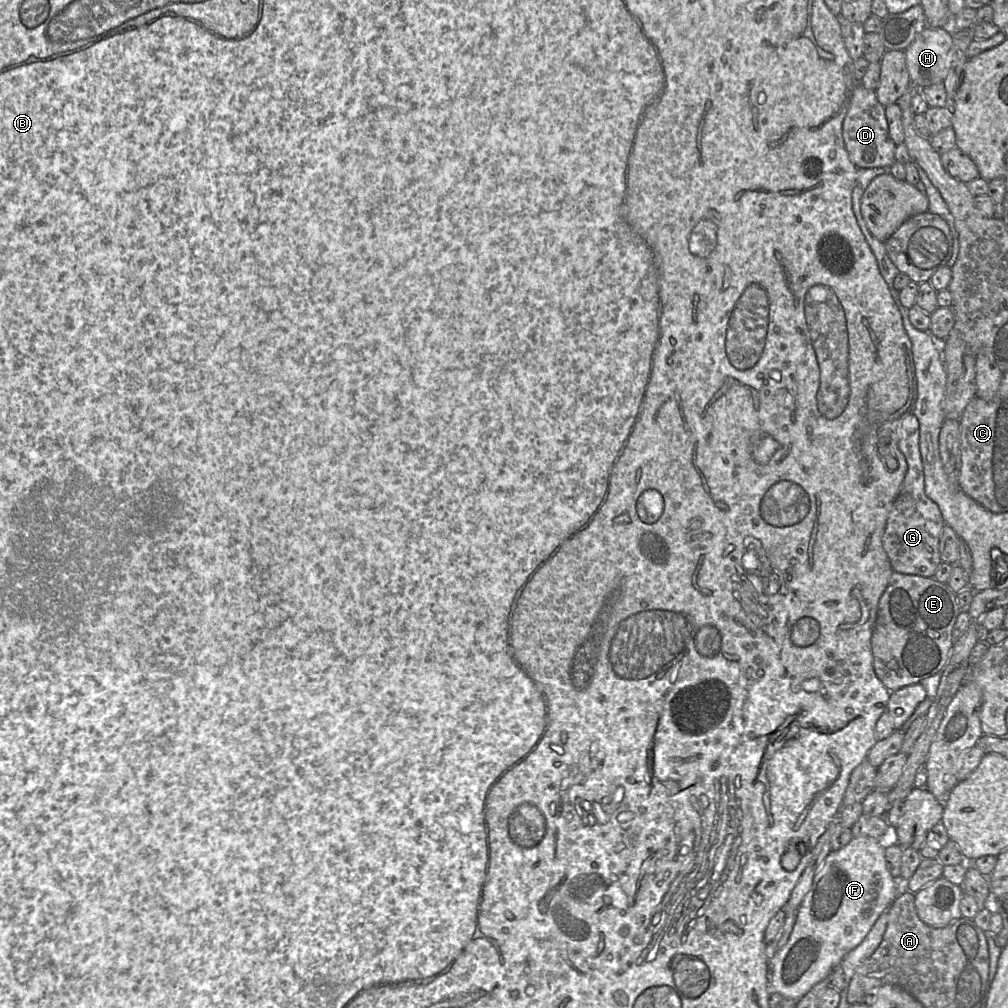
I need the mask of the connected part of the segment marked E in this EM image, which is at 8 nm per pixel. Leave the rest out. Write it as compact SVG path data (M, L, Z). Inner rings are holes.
M893 571L879 600L871 640L875 673L890 692L942 672L954 644L953 628L961 610L956 593L947 583Z

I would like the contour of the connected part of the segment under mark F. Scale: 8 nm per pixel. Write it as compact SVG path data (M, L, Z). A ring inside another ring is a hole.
M853 837L846 846L827 855L798 909L788 941L769 962L771 992L799 1001L814 985L829 977L836 966L840 966L846 954L863 941L880 914L888 910L904 889L902 882L893 878L886 867L885 846L888 840Z

